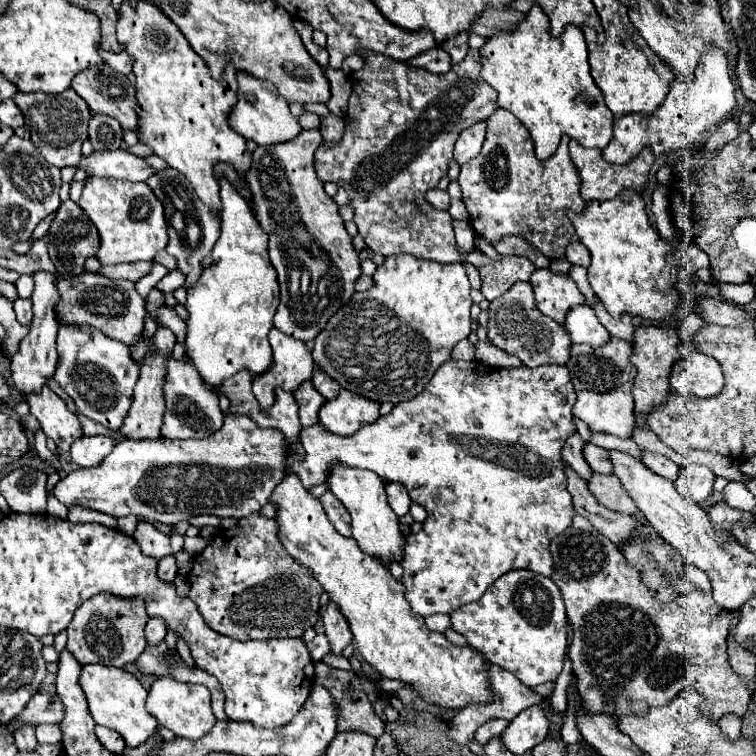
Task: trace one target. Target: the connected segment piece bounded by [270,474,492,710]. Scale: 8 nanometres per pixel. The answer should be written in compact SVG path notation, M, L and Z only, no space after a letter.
M288 474L288 478L280 482L280 486L272 492L270 502L278 506L276 520L280 524L280 542L300 564L304 564L314 572L314 578L322 584L324 592L328 592L330 600L338 604L340 612L346 616L350 624L358 652L380 676L408 684L420 700L438 706L440 710L458 710L466 708L468 704L492 702L492 686L484 654L472 650L472 646L454 646L444 638L444 634L432 634L426 628L424 618L410 610L410 604L404 598L406 592L404 584L394 580L382 562L378 562L368 554L362 554L354 538L346 538L336 532L336 528L328 522L320 506L320 500L304 490L296 474Z

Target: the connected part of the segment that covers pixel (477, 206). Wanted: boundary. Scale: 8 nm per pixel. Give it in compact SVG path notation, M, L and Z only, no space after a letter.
M498 108L486 124L488 132L480 154L468 164L462 164L458 176L472 228L490 246L504 236L516 234L526 238L546 258L562 258L566 246L580 240L566 210L582 212L586 208L586 202L580 198L580 178L568 154L570 138L564 136L556 154L540 162L534 156L534 142L528 130L514 114Z

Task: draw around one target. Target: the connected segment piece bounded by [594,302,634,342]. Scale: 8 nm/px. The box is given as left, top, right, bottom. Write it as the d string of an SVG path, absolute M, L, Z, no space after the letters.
M600 302L594 304L594 310L596 310L596 316L600 318L602 326L610 332L612 338L622 338L622 340L628 340L632 342L634 340L634 326L632 326L632 318L624 314L624 318L612 318L604 306L600 306Z

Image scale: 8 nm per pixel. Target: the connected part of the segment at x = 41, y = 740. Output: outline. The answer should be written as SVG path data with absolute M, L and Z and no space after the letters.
M40 724L36 726L38 744L58 744L62 740L62 732L58 724Z

